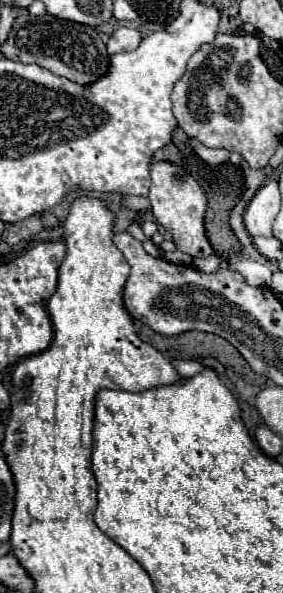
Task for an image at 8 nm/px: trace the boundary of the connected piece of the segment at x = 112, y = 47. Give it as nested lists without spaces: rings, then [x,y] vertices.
[[[117,28],[111,34],[109,42],[107,42],[107,52],[109,54],[117,54],[117,52],[123,52],[123,50],[131,52],[139,44],[141,44],[141,34],[137,30],[133,30],[133,28]]]

